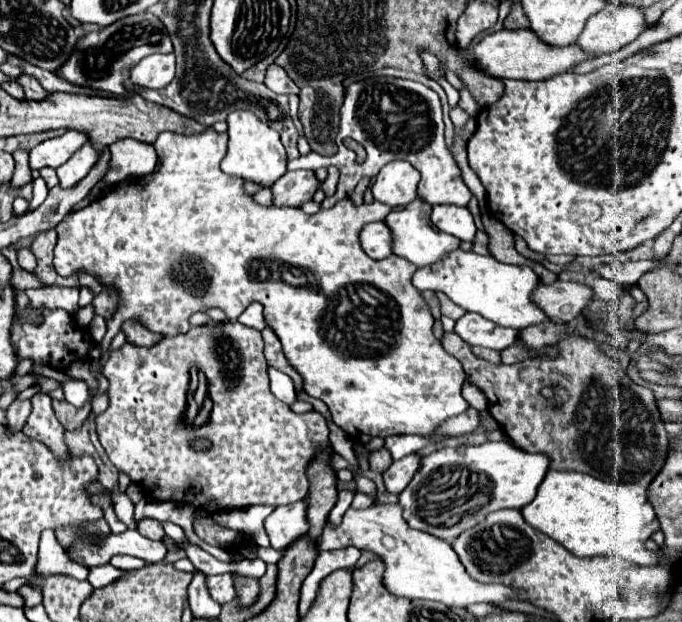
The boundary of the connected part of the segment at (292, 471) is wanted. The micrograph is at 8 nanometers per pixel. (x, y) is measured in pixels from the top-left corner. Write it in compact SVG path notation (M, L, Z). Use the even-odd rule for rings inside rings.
M210 321L202 327L192 327L184 335L164 337L154 347L124 343L118 351L112 351L106 361L104 377L110 381L110 405L100 417L96 417L100 443L118 471L142 485L142 489L156 501L186 503L194 509L204 509L212 503L218 509L288 505L306 497L306 467L316 447L330 445L326 421L318 411L298 415L274 397L270 391L268 361L264 357L264 341L260 331L238 321ZM192 367L202 371L208 379L208 399L212 407L202 425L196 421L188 423L186 419ZM198 439L210 441L210 447L206 451L196 451L192 441Z

